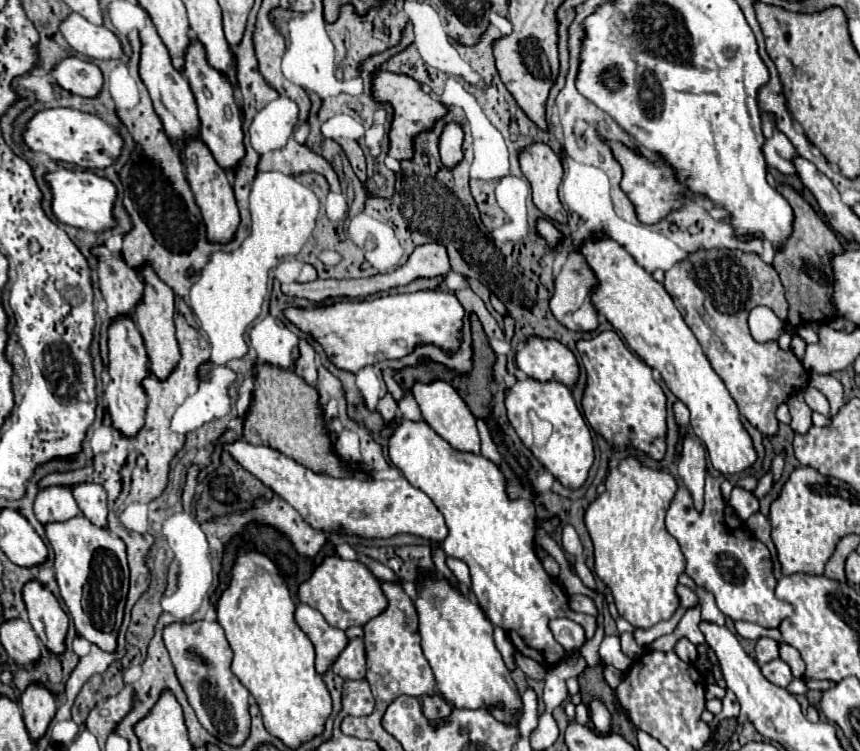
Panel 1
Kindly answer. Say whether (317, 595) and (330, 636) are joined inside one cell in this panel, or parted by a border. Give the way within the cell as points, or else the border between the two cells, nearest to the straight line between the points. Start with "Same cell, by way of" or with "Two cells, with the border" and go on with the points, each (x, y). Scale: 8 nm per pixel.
Two cells, with the border (298, 603), (305, 603), (317, 609), (330, 625), (345, 630)

